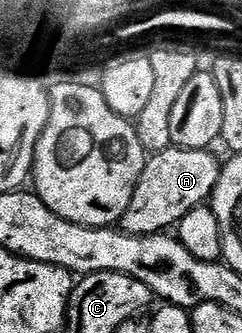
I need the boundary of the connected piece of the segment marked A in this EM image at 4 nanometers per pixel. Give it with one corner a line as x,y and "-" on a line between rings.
172,146
167,150
151,155
145,161
144,171
138,180
138,188
134,188
134,196
130,200
130,208
120,217
119,229
123,230
125,234
159,234
168,232
183,220
186,212
205,205
212,197
222,169
221,159
216,159
212,153
211,149
183,150
181,146

